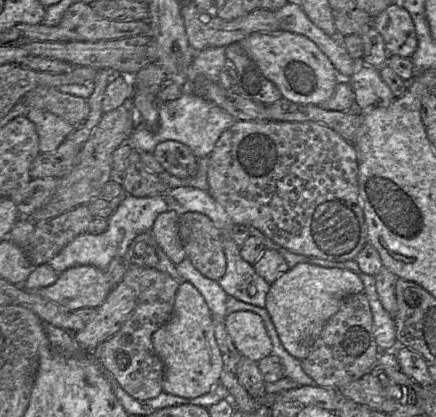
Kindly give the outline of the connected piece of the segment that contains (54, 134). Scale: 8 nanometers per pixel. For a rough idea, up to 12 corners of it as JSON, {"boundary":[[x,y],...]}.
{"boundary":[[43,109],[26,117],[36,126],[40,153],[56,150],[76,128]]}

